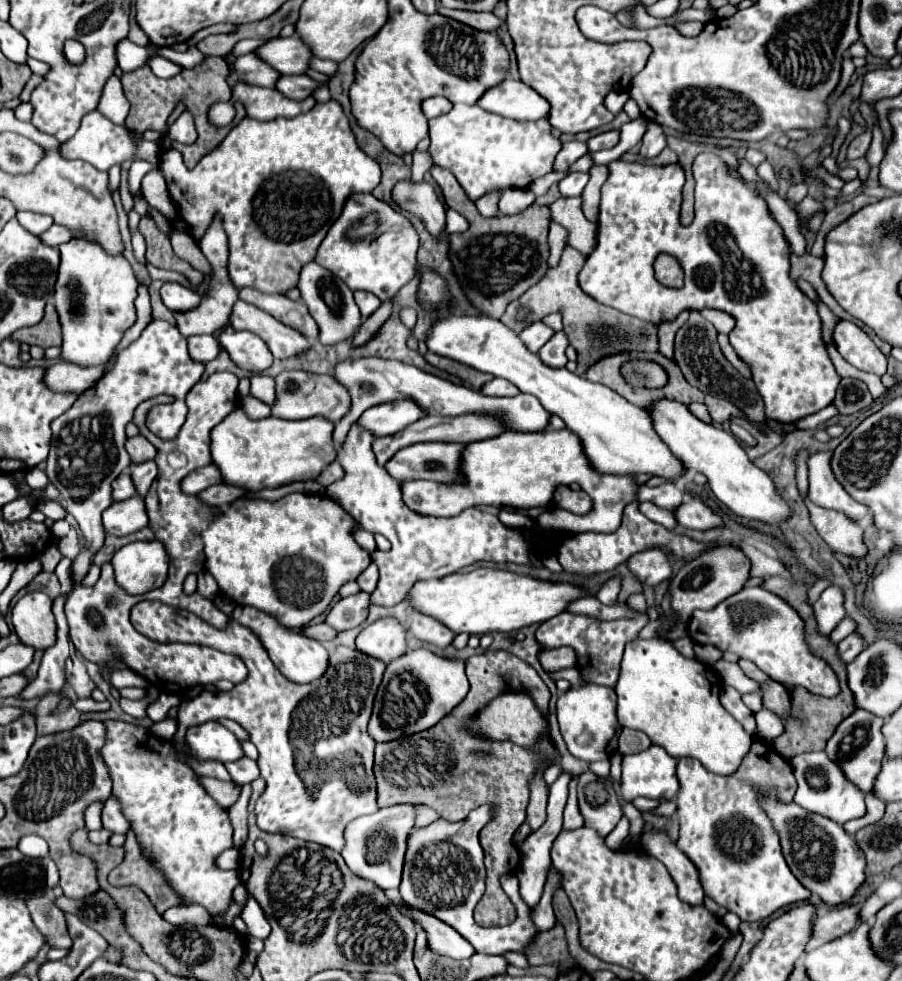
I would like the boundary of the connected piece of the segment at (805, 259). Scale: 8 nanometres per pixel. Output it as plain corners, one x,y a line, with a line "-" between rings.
791,252
791,278
807,280
817,290
817,294
827,292
827,288
821,280
821,270
823,270
823,258
811,256
809,252
803,256
797,256
795,252

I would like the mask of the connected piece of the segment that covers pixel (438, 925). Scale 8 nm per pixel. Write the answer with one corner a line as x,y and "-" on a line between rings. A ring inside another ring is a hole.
387,890
387,896
393,900
393,904
407,916
411,916
413,920
419,920
419,926
427,932
429,936
429,946
441,954
441,956
449,956
449,958
471,958
475,954
475,948
451,926
447,926
443,920
435,918
433,914
423,914
411,906
407,906
401,900
399,890

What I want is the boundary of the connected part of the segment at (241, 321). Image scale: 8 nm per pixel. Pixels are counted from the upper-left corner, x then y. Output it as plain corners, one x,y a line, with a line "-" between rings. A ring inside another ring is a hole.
243,300
235,302
229,320
235,330
249,330
259,338
263,338
267,348
279,360
287,360
309,350
309,342
307,338
303,338
303,334
281,324
271,314
265,314
257,306
247,304

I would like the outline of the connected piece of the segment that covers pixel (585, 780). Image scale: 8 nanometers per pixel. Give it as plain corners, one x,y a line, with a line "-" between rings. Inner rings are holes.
591,770
581,774
577,780
579,810
585,818
585,826
597,830
601,836
607,836
623,816
613,780
601,778

